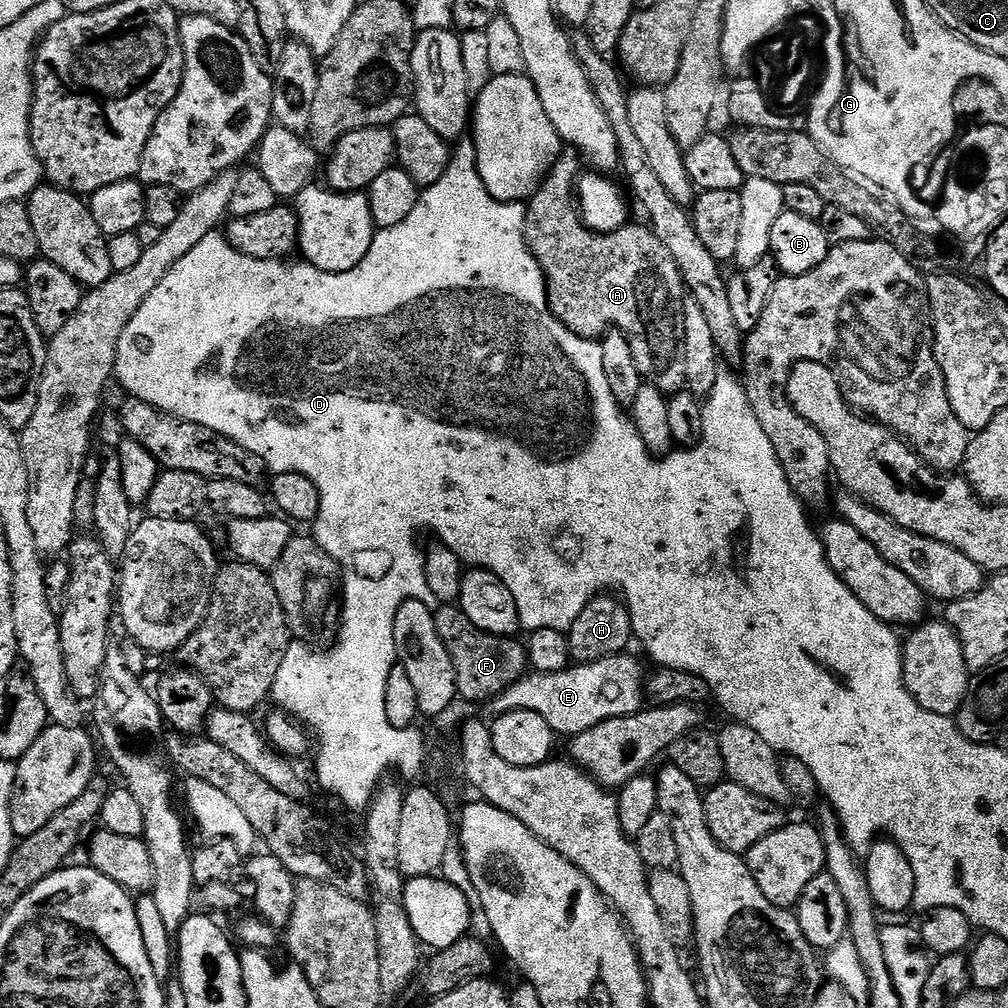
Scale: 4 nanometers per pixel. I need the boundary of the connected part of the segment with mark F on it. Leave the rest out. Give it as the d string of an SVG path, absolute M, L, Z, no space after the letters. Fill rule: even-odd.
M440 606L435 609L438 634L452 659L456 675L456 691L468 700L491 702L505 692L511 684L529 671L528 649L519 639L491 636L478 630L456 606Z

